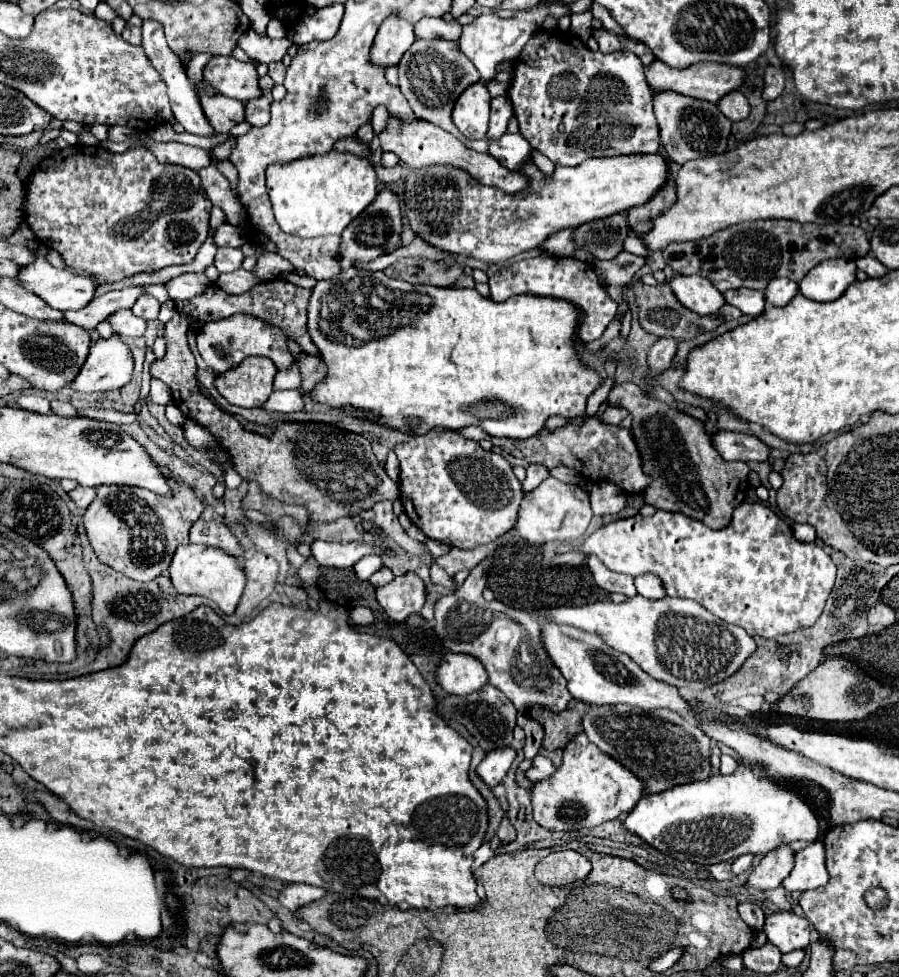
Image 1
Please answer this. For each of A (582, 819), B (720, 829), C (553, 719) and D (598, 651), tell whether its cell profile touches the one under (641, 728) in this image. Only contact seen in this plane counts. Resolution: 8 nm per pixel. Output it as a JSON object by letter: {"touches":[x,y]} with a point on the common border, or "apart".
{"A":{"touches":[615,760]},"B":{"touches":[679,785]},"C":{"touches":[582,717]},"D":{"touches":[640,707]}}

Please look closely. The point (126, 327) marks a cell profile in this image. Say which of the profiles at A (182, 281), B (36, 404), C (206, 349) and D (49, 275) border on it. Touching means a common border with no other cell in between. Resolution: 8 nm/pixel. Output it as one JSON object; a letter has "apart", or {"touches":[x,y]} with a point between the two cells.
{"A":"apart","B":"apart","C":"apart","D":"apart"}

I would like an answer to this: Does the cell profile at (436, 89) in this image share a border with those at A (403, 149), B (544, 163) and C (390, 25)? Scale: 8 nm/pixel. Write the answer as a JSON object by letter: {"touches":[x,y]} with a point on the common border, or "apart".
{"A":{"touches":[453,135]},"B":"apart","C":{"touches":[406,51]}}

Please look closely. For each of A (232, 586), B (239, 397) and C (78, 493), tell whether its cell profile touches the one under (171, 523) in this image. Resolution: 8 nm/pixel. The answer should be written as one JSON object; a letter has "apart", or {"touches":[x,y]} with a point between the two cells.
{"A":{"touches":[173,555]},"B":"apart","C":{"touches":[92,501]}}

